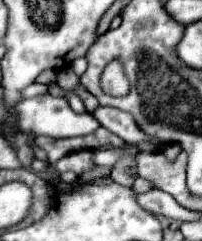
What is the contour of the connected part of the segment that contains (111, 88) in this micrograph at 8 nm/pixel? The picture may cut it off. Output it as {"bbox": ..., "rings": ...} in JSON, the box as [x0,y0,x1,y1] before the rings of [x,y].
{"bbox":[101,61,129,95],"rings":[[[113,61],[101,75],[101,87],[109,95],[127,95],[129,93],[129,81],[117,61]]]}

